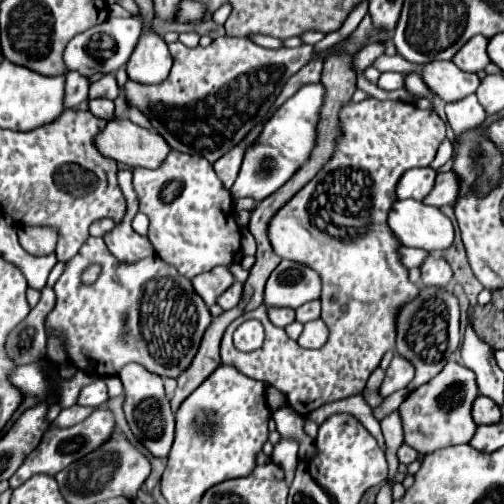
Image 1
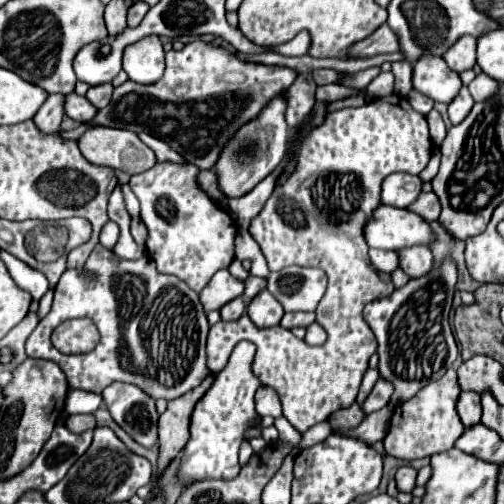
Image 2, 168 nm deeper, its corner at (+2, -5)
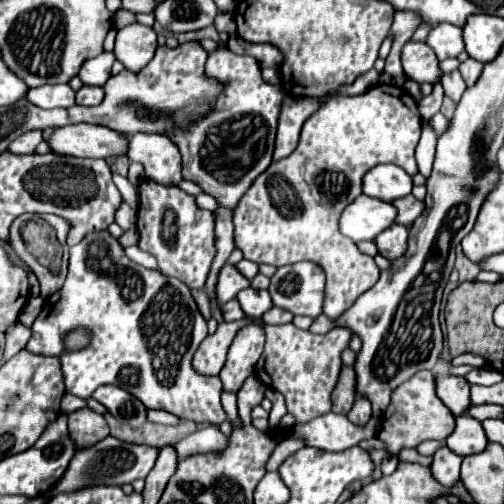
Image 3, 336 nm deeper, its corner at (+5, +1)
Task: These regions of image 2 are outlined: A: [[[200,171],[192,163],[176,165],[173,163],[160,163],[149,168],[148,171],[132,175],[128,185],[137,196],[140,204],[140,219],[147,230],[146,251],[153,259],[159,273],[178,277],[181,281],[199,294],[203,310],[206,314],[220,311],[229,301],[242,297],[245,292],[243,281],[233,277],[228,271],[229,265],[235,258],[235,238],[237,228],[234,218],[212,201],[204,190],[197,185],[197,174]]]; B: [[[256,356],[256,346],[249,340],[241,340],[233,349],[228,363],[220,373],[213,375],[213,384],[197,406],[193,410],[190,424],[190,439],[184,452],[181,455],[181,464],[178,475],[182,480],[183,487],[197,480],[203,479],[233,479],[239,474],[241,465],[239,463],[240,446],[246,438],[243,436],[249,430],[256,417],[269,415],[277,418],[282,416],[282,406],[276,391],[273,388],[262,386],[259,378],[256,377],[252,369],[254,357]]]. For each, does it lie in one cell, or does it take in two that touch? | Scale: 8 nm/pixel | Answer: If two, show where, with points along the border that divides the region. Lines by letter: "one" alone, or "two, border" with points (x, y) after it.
A: two, border (227, 269), (221, 268), (208, 281), (199, 294)
B: two, border (261, 385), (254, 392), (253, 398), (254, 411), (257, 416)

